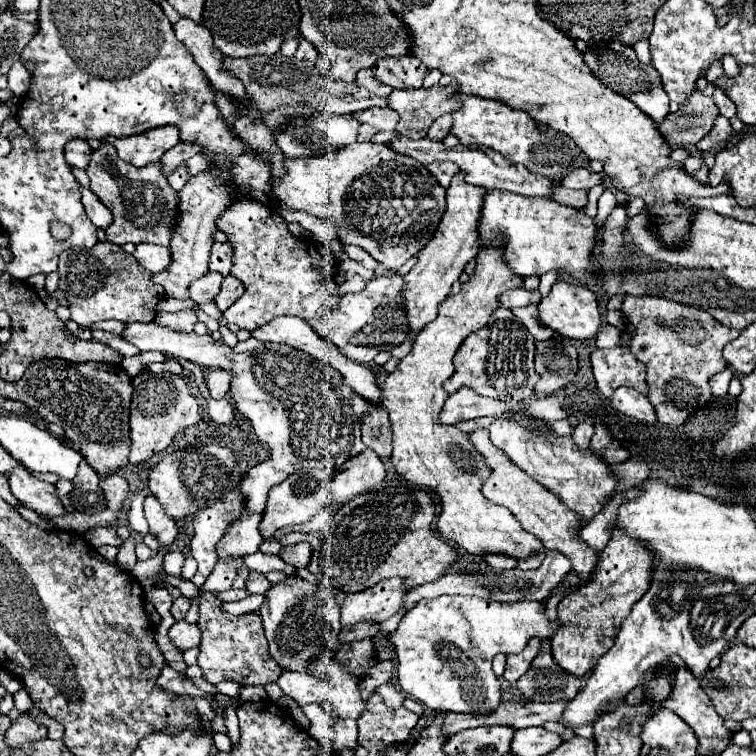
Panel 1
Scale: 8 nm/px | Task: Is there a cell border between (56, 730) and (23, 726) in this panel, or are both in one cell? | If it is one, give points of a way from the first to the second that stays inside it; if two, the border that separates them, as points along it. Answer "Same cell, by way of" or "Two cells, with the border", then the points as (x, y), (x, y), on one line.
Two cells, with the border (26, 713), (30, 715), (30, 717), (34, 721), (36, 721), (36, 723), (41, 723), (42, 725), (45, 725), (47, 727), (48, 737)

